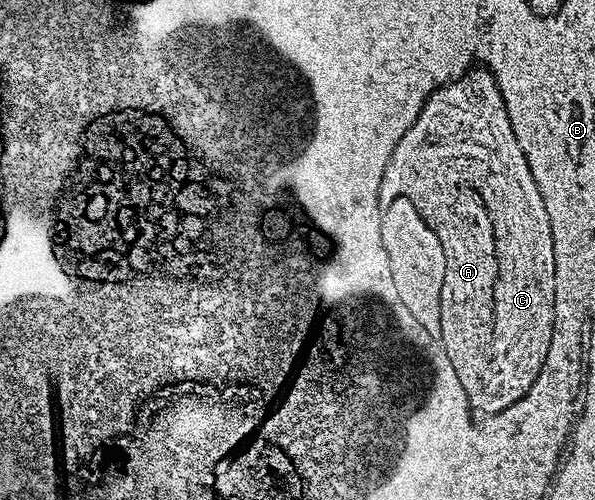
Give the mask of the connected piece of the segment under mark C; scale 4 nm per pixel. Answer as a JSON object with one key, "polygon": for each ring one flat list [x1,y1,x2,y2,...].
{"polygon":[[468,68,466,73,448,80,440,89,435,89,429,94,427,101,424,102,421,111,417,115,417,119,413,123,413,127,409,127,409,131,405,131,405,135,397,143,397,147,391,150,391,158,389,159,389,163,386,164,379,183,379,196,382,200,388,201,395,197,400,197,403,191,411,191,415,187,421,189,421,191,425,191,423,185,427,185,427,181,431,181,431,173,436,173,437,171,447,173,447,177,467,177,467,181,471,181,472,185,480,185,480,201,487,208,487,214,492,223,493,239,495,240,495,262,497,263,497,271,499,272,499,278,495,280,495,290,498,296,496,311,499,353,497,354,497,360,495,360,495,369,491,369,491,373,487,373,487,377,475,377,475,381,471,381,471,389,463,389,467,404,472,409,472,412,479,413,482,416,491,416,495,413,500,413,505,407,516,405,527,394,529,387,533,387,533,383,537,379,537,375,549,355,549,343,553,339,553,319,555,318,555,312,553,311,553,291,555,290,553,287,553,275,555,274,555,264,553,263,553,237,551,235,551,228,549,227,549,217,545,211,545,201,541,199,541,191,537,191,537,183,533,179,531,168,521,151,521,145,517,143,517,137,513,135,511,120,507,115,507,108,503,103,499,84,495,82,495,76,492,75,490,68]]}

